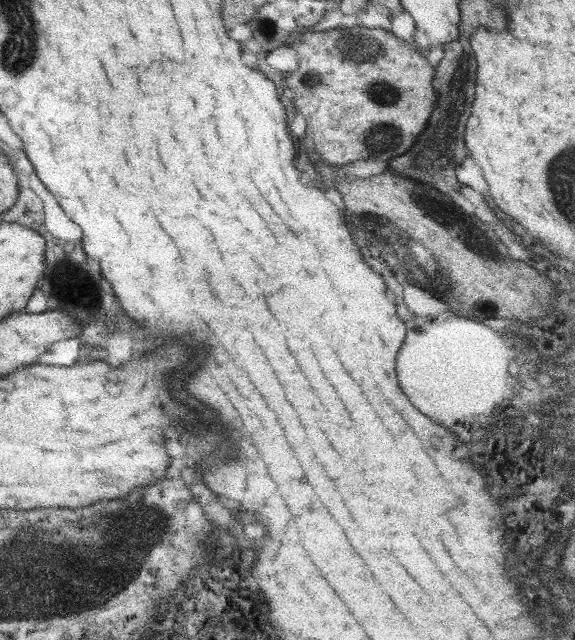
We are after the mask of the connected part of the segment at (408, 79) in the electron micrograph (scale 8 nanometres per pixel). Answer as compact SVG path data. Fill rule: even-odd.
M357 24L351 28L326 31L304 30L299 42L291 48L297 53L299 68L284 80L289 88L293 88L295 110L305 118L305 122L309 118L309 128L305 128L305 132L325 162L337 164L339 169L360 158L393 160L407 152L425 129L438 99L432 87L434 68L412 42L406 43L390 32Z

